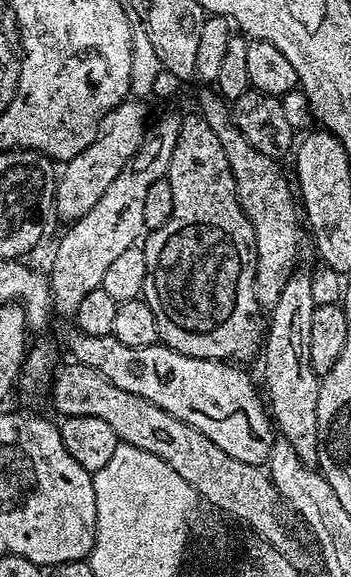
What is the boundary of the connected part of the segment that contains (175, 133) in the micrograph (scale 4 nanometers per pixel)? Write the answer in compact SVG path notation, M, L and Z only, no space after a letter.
M166 114L159 122L153 122L147 125L146 139L136 156L132 156L120 176L108 184L108 192L96 200L96 208L83 218L71 221L66 235L59 240L48 269L50 301L55 315L73 316L76 308L80 308L80 300L84 300L88 292L101 287L108 267L143 237L144 199L147 198L148 187L169 175L172 152L176 152L176 140L180 140L182 127L182 118L174 114Z

